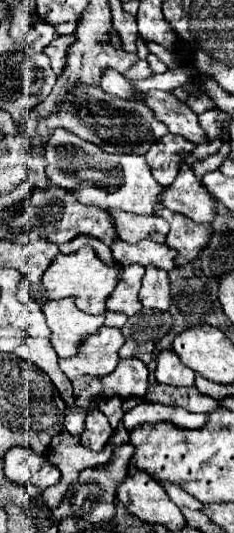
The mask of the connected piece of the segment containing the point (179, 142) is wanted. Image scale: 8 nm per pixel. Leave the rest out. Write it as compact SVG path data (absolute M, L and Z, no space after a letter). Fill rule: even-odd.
M165 135L161 141L155 141L151 145L151 149L147 151L145 159L151 167L151 173L153 177L163 185L167 187L169 183L173 183L173 177L177 173L177 165L179 165L179 153L181 151L191 151L195 149L193 143L185 141L183 137L177 137L177 135Z

